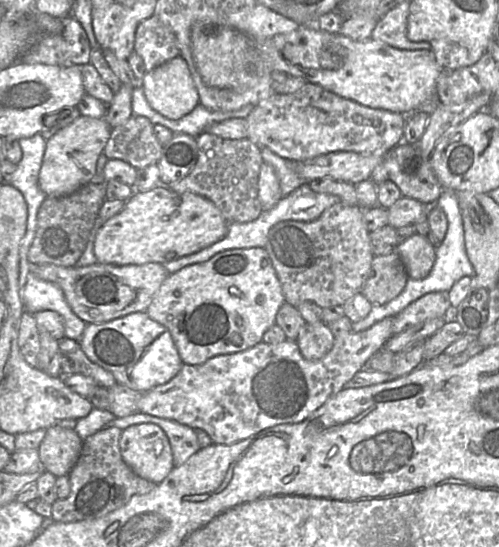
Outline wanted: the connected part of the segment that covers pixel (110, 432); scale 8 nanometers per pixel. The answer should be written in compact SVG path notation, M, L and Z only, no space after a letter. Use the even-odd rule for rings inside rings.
M105 426L83 440L80 457L68 474L70 494L51 504L54 521L65 523L100 518L127 504L132 496L147 494L157 486L136 475L123 460L119 446L122 431L115 426Z

